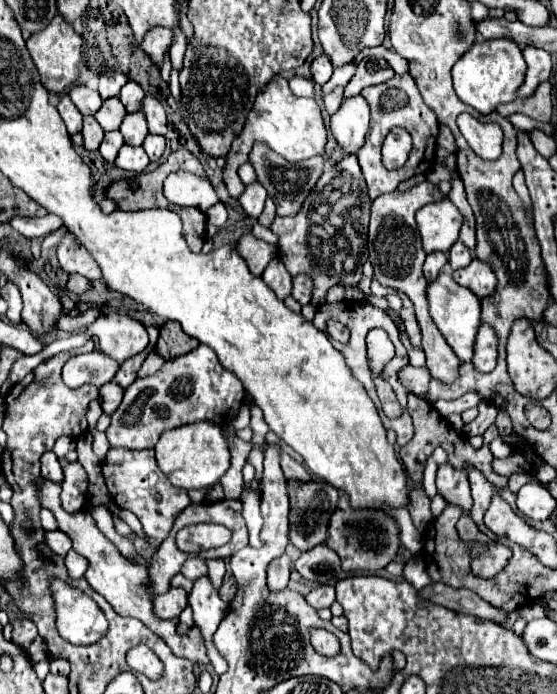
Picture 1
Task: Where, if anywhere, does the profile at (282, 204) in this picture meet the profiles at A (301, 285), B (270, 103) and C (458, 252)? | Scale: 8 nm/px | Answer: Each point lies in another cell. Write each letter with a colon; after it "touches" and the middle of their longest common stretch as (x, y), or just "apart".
A: apart
B: touches (279, 154)
C: apart

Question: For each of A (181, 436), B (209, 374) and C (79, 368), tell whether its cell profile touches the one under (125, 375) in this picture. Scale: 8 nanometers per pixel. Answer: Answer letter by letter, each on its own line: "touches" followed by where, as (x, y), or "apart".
A: apart
B: touches (131, 383)
C: touches (117, 371)

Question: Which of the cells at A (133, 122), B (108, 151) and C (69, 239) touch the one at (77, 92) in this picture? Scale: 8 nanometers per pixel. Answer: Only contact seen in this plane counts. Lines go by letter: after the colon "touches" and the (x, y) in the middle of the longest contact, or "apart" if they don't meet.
A: apart
B: apart
C: apart

